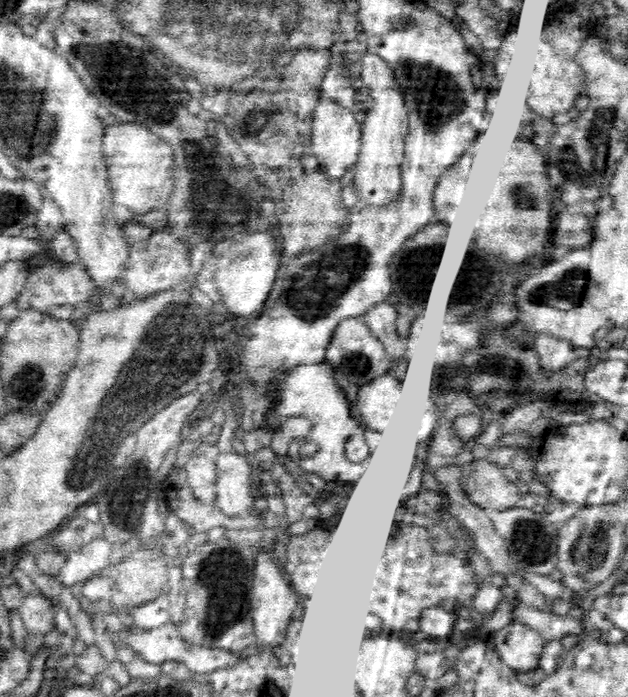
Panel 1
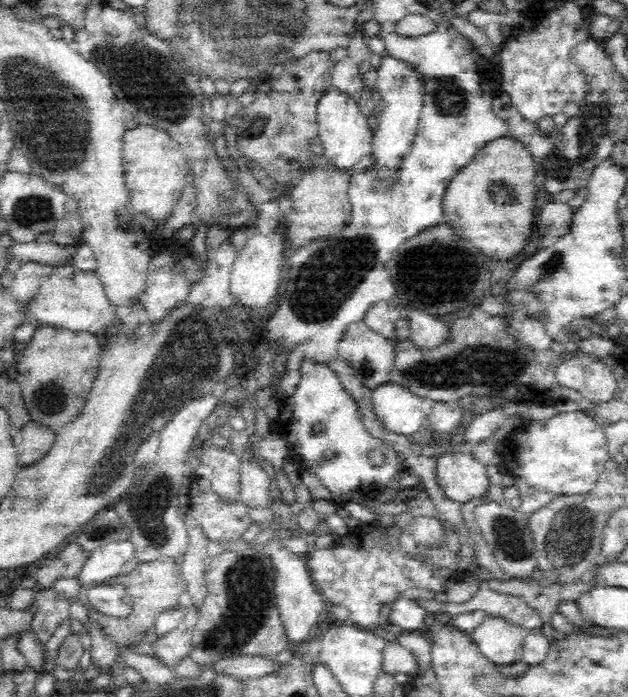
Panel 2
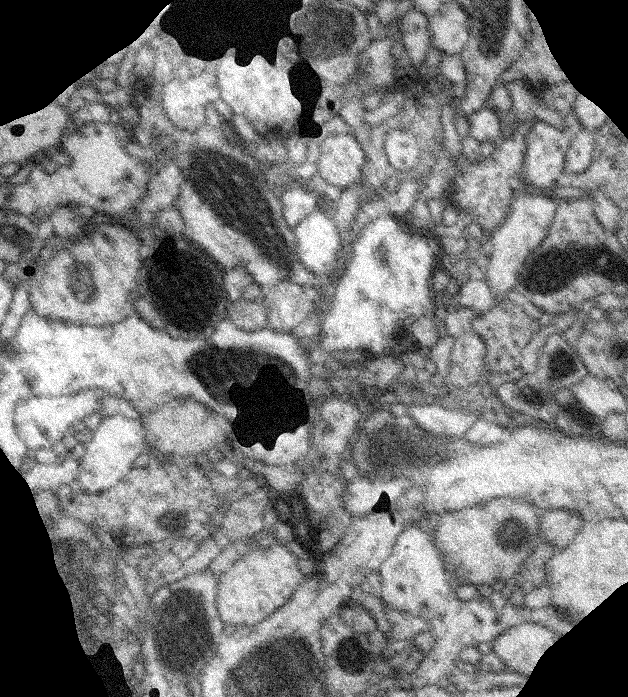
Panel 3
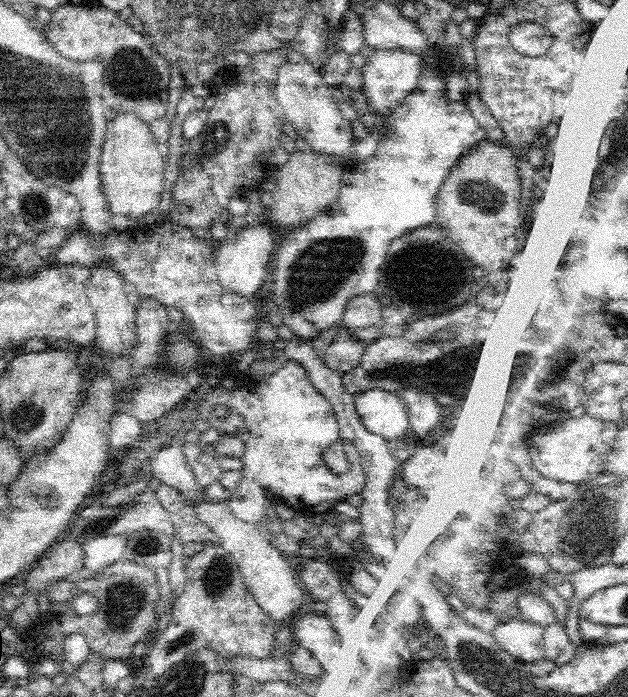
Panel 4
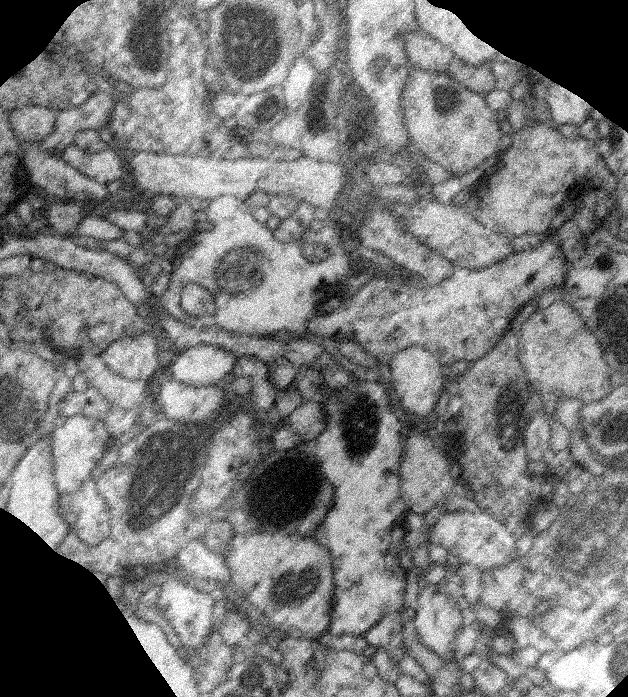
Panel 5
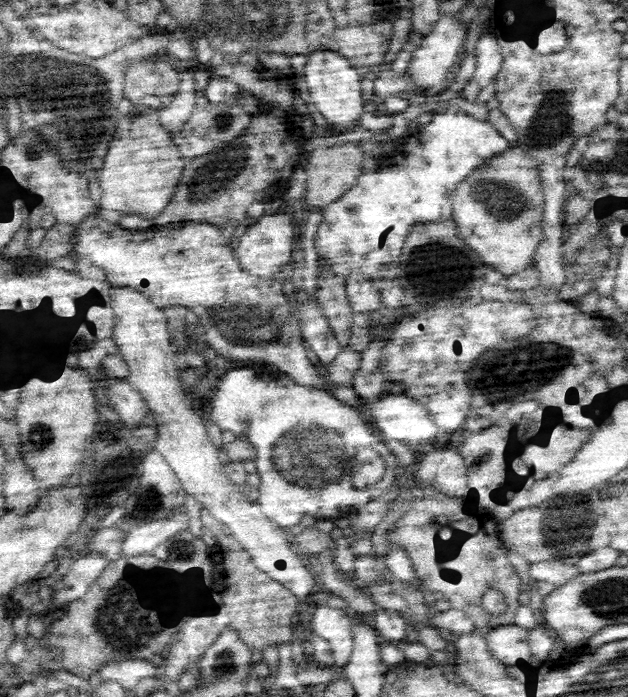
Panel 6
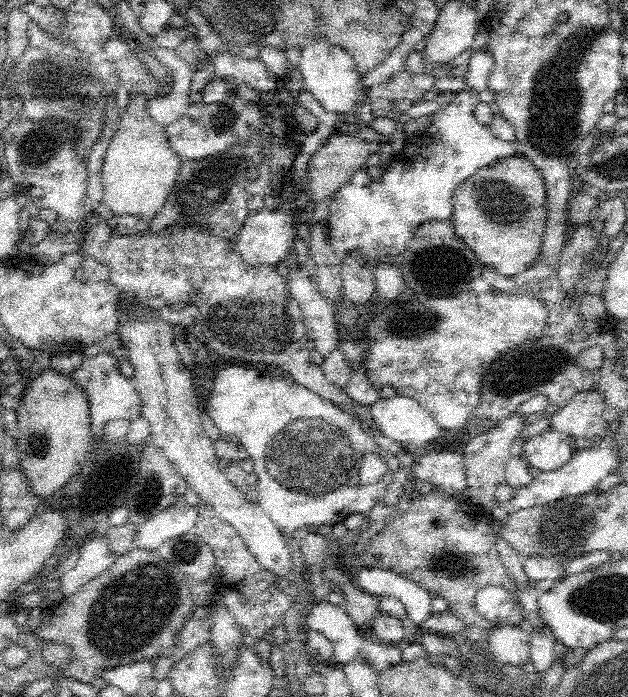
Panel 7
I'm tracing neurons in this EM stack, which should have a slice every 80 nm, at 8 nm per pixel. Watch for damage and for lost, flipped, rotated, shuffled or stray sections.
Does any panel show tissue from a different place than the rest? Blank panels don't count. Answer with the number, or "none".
none

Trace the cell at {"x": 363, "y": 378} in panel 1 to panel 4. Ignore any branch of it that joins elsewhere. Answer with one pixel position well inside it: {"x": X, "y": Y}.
{"x": 344, "y": 354}

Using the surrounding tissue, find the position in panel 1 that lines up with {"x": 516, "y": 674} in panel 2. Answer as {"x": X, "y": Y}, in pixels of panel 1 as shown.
{"x": 535, "y": 679}

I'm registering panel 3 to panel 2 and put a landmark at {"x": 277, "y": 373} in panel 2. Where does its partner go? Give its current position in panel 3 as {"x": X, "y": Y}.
{"x": 355, "y": 365}

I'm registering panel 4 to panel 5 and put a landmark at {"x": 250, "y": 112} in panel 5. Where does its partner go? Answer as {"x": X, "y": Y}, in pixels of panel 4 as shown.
{"x": 165, "y": 557}

